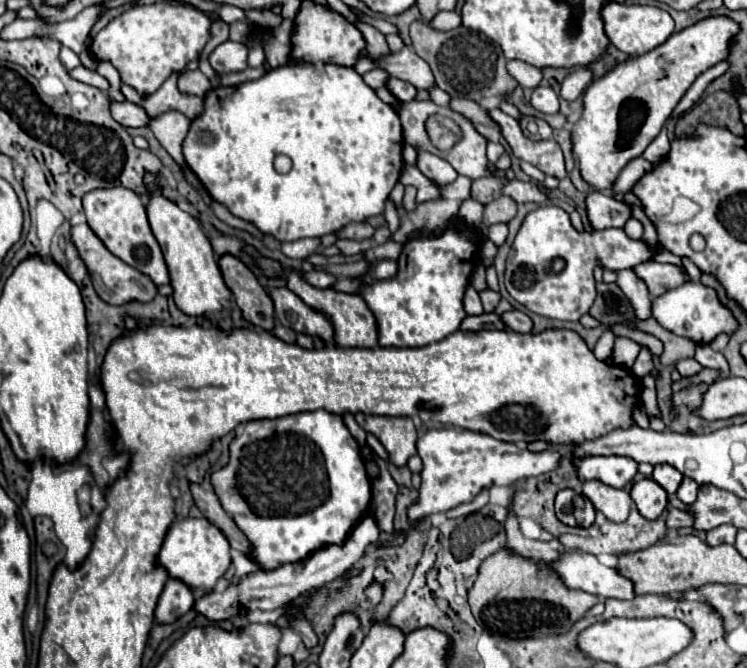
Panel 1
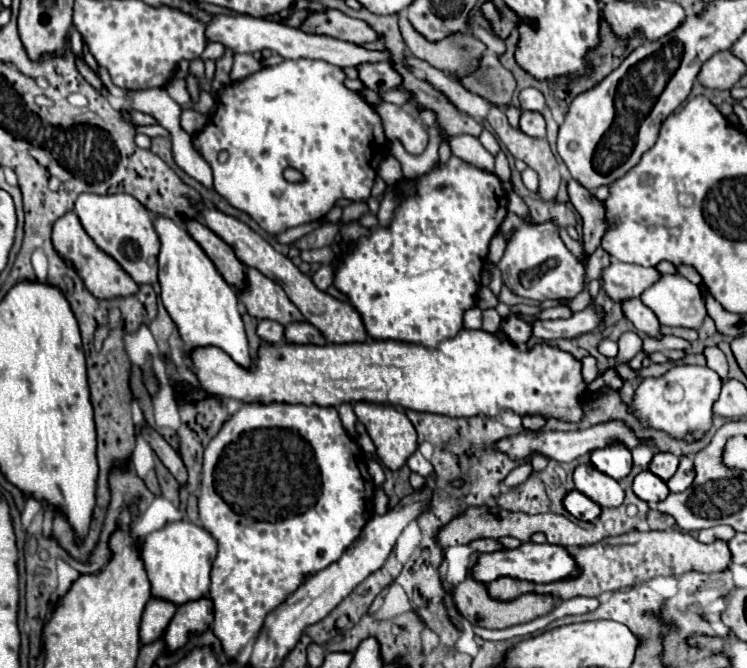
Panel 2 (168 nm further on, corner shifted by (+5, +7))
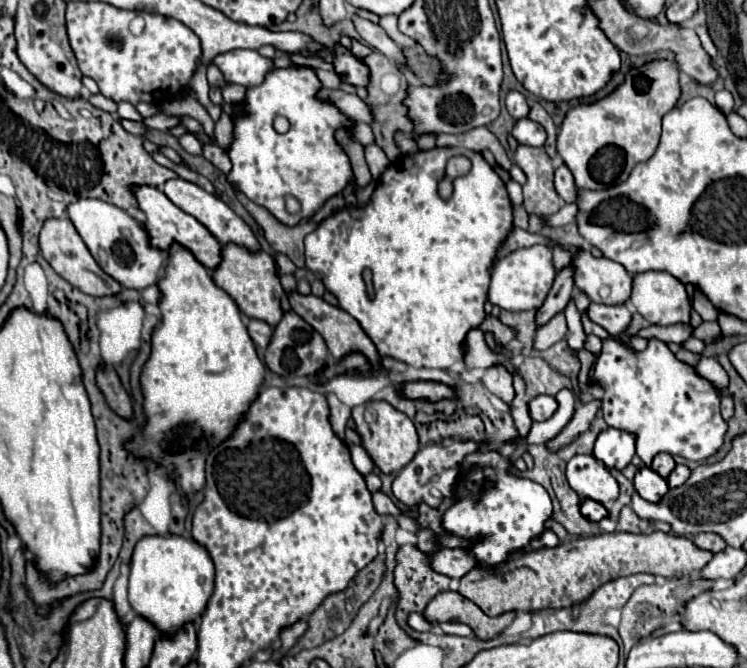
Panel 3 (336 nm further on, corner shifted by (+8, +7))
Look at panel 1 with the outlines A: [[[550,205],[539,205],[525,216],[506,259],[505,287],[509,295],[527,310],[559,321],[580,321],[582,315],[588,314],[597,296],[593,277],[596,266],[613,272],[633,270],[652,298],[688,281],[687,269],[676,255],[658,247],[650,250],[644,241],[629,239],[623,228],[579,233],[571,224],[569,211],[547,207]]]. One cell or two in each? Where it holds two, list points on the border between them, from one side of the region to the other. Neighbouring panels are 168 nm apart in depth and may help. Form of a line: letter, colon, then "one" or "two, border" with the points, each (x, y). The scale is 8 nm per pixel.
A: two, border (631, 269), (644, 260), (655, 259), (659, 262), (674, 264), (686, 273)

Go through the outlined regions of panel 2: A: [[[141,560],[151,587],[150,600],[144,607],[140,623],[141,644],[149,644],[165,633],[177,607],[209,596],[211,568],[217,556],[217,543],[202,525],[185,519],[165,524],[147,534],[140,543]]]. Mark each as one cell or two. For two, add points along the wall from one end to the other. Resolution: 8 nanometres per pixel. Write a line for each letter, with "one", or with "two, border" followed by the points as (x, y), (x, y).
A: two, border (152, 597), (167, 599), (177, 606)

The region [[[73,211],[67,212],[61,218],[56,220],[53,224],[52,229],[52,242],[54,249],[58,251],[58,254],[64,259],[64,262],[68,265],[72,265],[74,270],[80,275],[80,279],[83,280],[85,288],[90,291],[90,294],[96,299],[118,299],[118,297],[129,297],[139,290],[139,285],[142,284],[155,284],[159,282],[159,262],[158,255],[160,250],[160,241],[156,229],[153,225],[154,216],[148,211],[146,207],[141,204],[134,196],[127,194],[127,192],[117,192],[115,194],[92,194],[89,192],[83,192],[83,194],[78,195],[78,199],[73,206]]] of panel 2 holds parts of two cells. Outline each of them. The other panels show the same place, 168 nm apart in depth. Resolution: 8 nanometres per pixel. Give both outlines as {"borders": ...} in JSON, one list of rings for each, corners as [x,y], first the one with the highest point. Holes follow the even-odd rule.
{"borders":[[[[83,192],[73,209],[96,246],[112,256],[137,284],[159,282],[160,241],[153,225],[154,216],[134,196],[127,192],[106,195]]],[[[74,210],[67,212],[53,224],[52,242],[54,249],[58,251],[64,262],[74,267],[74,270],[80,275],[80,279],[83,280],[85,288],[96,299],[116,300],[118,297],[129,297],[138,292],[139,284],[125,272],[124,268],[112,256],[96,246],[94,240],[82,227],[80,218]]]]}

